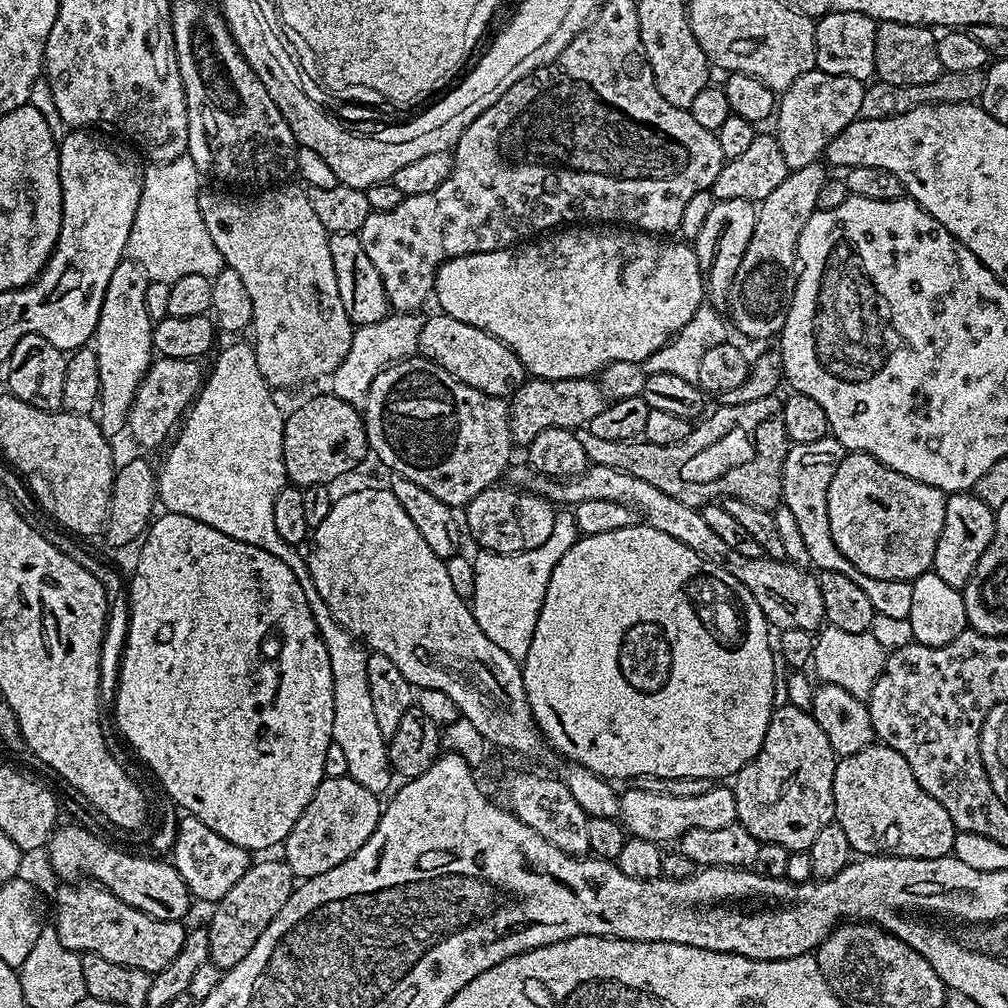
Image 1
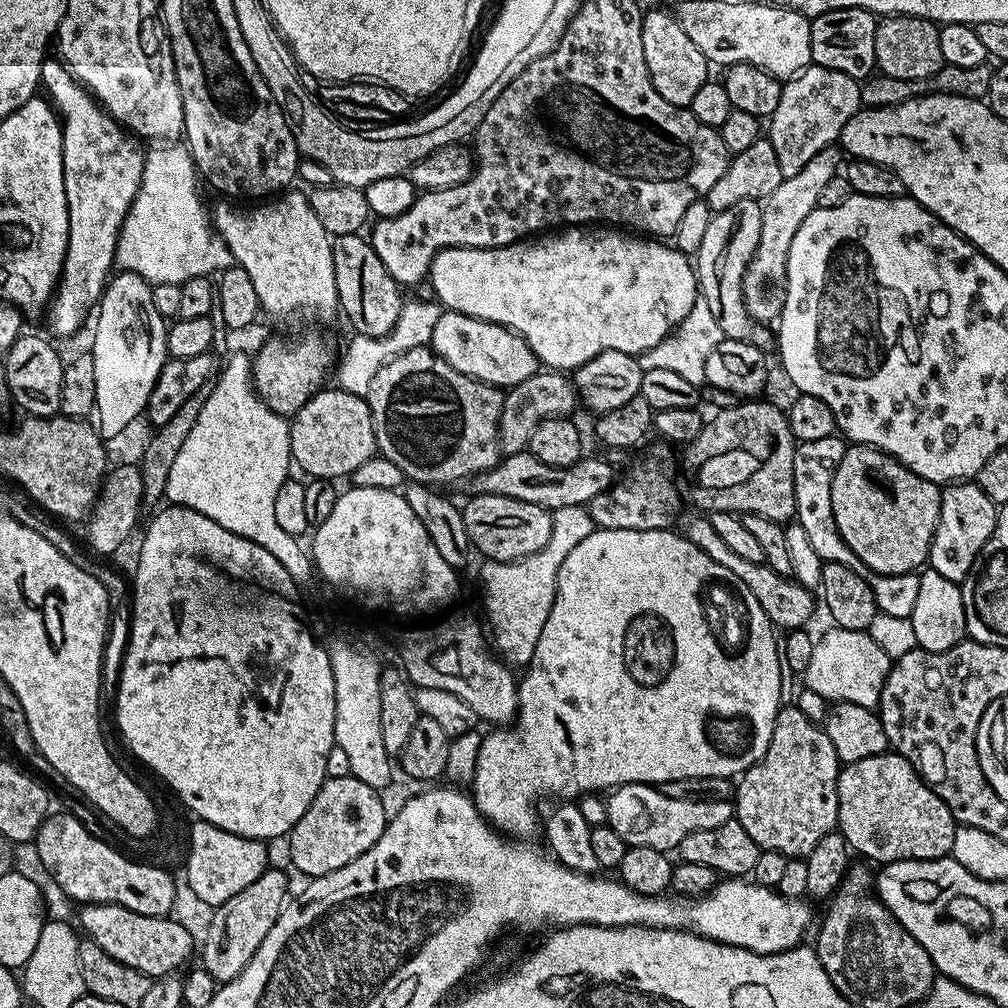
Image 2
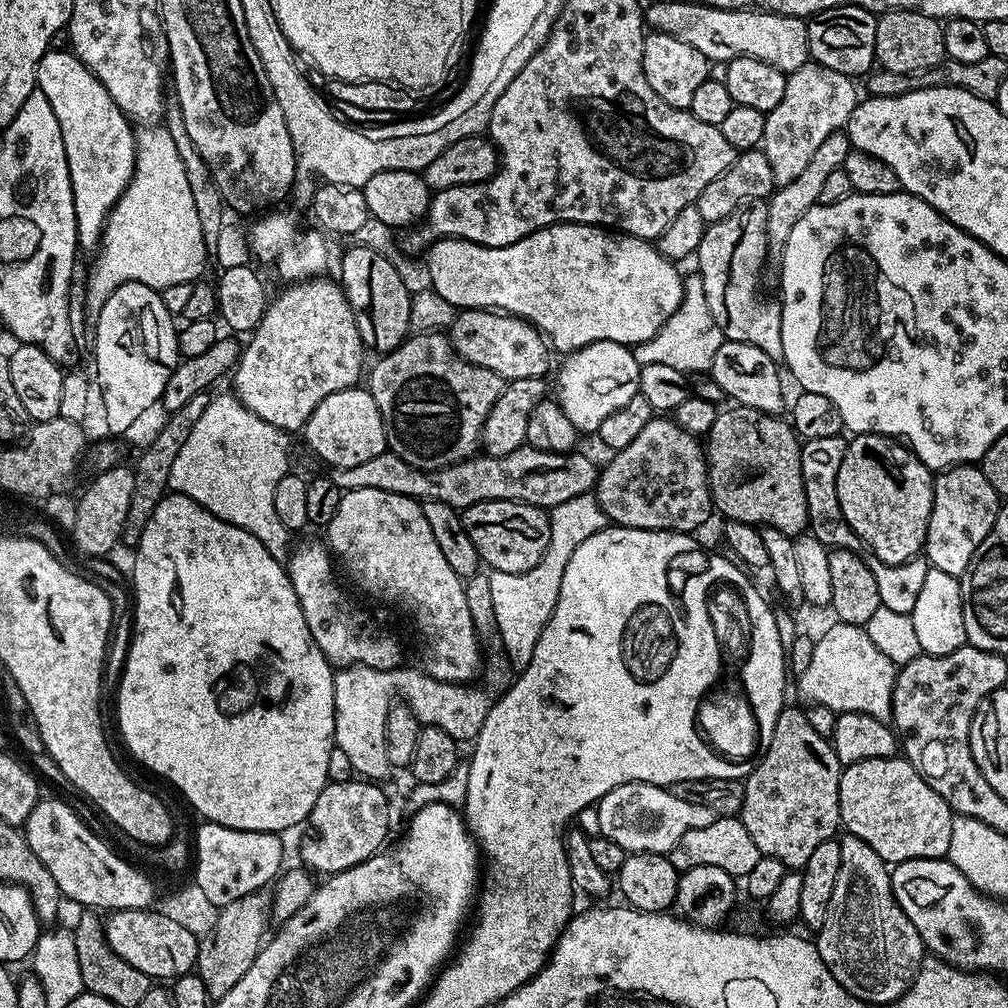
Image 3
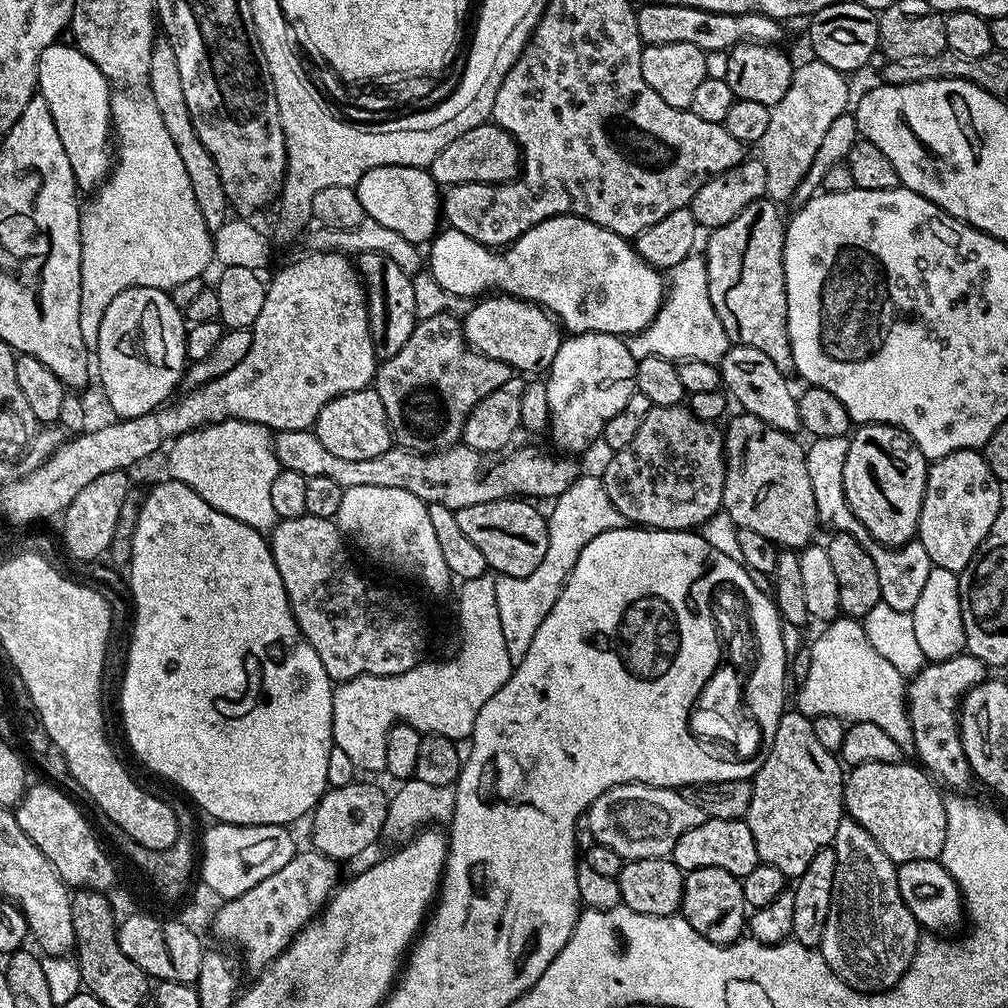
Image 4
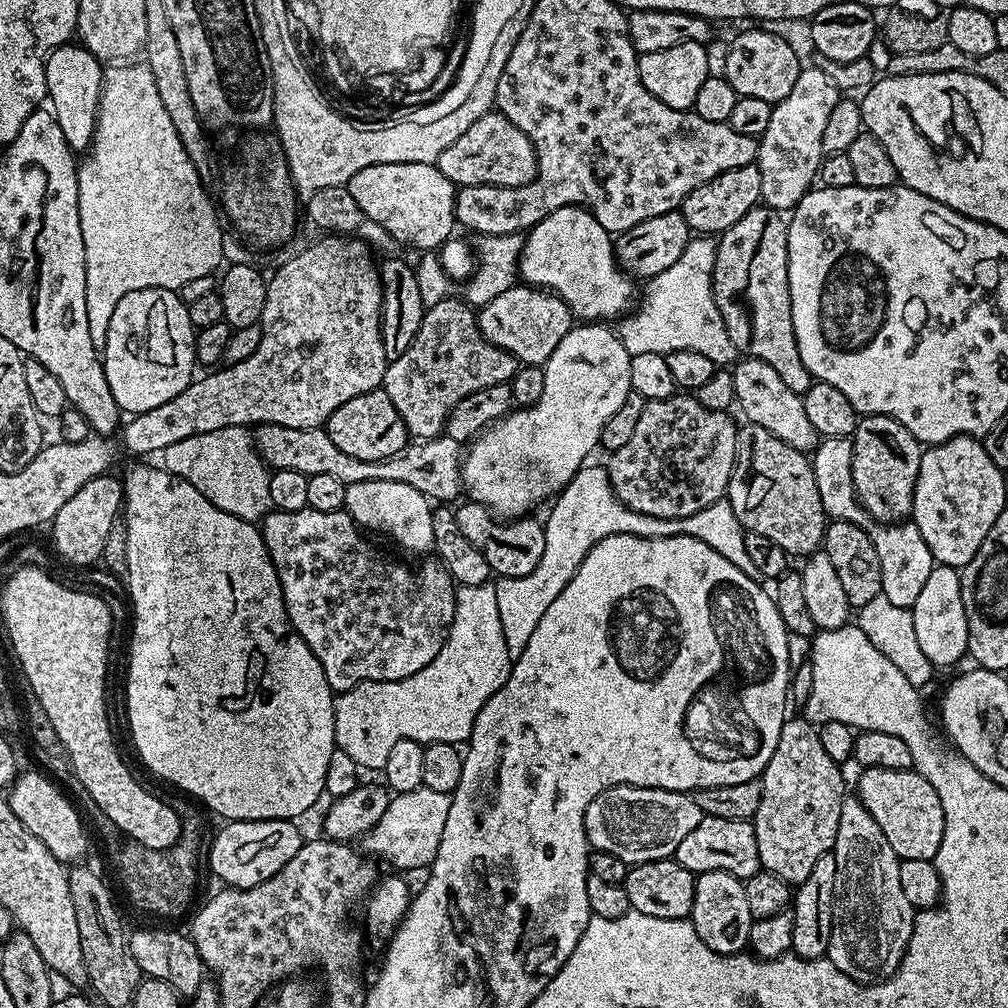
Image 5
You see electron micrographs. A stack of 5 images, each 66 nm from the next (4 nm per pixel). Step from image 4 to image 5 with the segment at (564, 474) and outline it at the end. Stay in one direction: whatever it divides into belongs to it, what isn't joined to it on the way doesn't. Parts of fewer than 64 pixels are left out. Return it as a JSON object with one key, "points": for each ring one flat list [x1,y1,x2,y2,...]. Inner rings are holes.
{"points":[[262,424,255,429,254,443,260,457,269,469,298,470,303,476,334,474,344,484,358,482,404,482,420,490,432,502,452,502,462,492,462,465,465,449,454,438,441,434,435,440,409,443,404,451,385,460,363,460,350,458,350,454,334,446,334,438,323,427,295,428],[440,500,440,501,437,501]]}

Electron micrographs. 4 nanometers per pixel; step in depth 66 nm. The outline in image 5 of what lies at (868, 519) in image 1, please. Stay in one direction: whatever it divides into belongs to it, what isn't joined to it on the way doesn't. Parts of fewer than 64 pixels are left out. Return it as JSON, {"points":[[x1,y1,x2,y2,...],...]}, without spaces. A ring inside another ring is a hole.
{"points":[[861,415,852,436,852,449,854,490,861,506,881,524,907,521,912,514,914,486,918,482,920,441,894,418]]}

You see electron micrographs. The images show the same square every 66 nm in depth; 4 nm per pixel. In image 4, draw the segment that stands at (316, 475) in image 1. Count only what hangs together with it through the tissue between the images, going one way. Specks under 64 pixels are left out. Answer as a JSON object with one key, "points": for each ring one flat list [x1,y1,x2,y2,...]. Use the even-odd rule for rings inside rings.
{"points":[[372,386,342,394,328,402,318,414,314,431,318,442,322,442,322,446,337,458,375,458,394,446,392,427,388,425,382,398,378,398]]}

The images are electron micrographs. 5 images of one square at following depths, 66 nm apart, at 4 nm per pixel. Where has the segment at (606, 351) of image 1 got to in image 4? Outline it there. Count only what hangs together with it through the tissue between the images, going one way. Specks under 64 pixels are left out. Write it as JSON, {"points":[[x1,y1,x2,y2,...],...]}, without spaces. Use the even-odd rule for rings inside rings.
{"points":[[555,216,546,222,538,222,538,226,523,232,503,251,474,242,474,238,462,234,462,230,445,227,427,245,426,268,434,282,438,282,438,286,452,298,480,298,499,290,503,295,531,300,533,304,540,305,572,334,609,332,612,336,627,338,650,326,666,295,666,280,661,269,651,268,625,237,582,216]]}

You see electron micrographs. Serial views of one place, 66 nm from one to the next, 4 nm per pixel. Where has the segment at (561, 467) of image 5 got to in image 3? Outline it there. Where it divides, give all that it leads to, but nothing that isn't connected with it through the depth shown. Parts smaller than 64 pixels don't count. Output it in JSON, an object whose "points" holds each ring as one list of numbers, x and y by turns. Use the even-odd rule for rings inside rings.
{"points":[[609,340,594,342,576,352,567,353,563,360,564,365,556,376,555,395,577,433,599,433,603,420,610,418,614,410,626,406,626,402,630,402,630,398,637,396,640,391,642,366,634,358,629,345]]}

